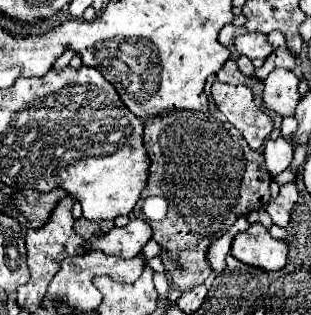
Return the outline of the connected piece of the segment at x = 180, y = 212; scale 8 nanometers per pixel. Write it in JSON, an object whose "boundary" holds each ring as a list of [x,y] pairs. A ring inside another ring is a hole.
{"boundary":[[[232,58],[205,84],[204,91],[210,106],[208,110],[168,112],[144,122],[144,144],[150,154],[152,168],[146,186],[148,190],[142,192],[142,198],[162,196],[168,200],[168,216],[160,222],[150,222],[150,226],[152,238],[162,246],[164,266],[172,272],[172,280],[182,292],[194,288],[196,284],[204,284],[208,278],[210,264],[206,262],[206,250],[210,242],[220,238],[234,224],[234,220],[262,208],[270,200],[272,176],[264,166],[262,150],[252,150],[240,136],[240,130],[236,130],[236,126],[232,126],[214,106],[211,87],[216,80],[250,86],[254,90],[256,103],[272,118],[273,130],[269,137],[276,139],[281,136],[283,118],[262,104],[264,80],[244,76]],[[176,262],[182,264],[182,270],[176,270]]]}

